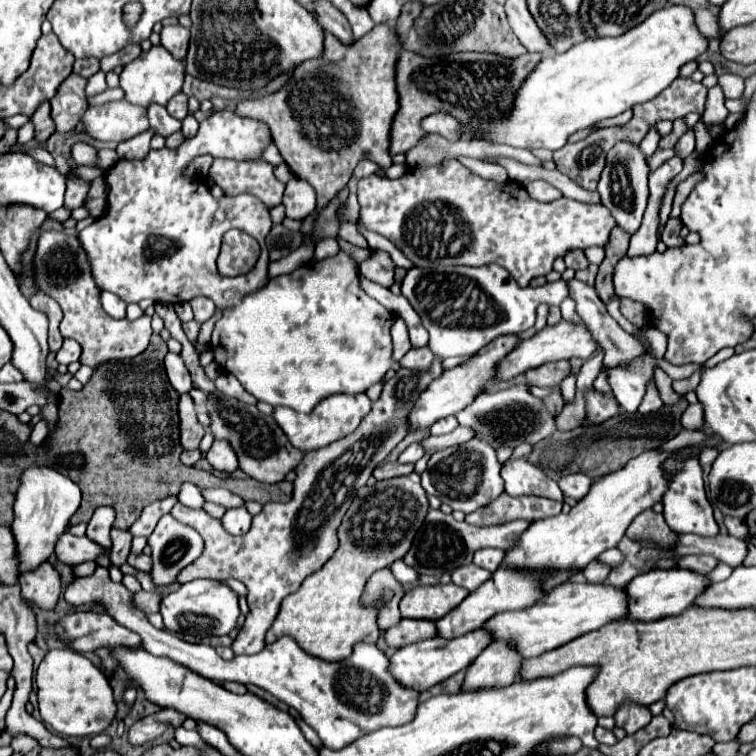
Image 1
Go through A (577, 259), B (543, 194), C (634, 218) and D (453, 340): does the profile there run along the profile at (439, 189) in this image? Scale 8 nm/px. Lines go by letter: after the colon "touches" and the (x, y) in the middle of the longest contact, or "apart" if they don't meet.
A: touches (571, 251)
B: touches (539, 200)
C: touches (610, 213)
D: touches (489, 264)

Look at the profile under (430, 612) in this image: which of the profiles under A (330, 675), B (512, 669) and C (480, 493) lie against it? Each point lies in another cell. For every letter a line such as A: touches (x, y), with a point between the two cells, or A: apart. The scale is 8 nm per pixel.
A: apart
B: apart
C: apart

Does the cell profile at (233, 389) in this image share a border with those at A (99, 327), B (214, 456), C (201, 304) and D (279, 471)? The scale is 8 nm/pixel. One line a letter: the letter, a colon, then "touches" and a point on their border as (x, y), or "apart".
A: apart
B: apart
C: apart
D: touches (235, 397)

